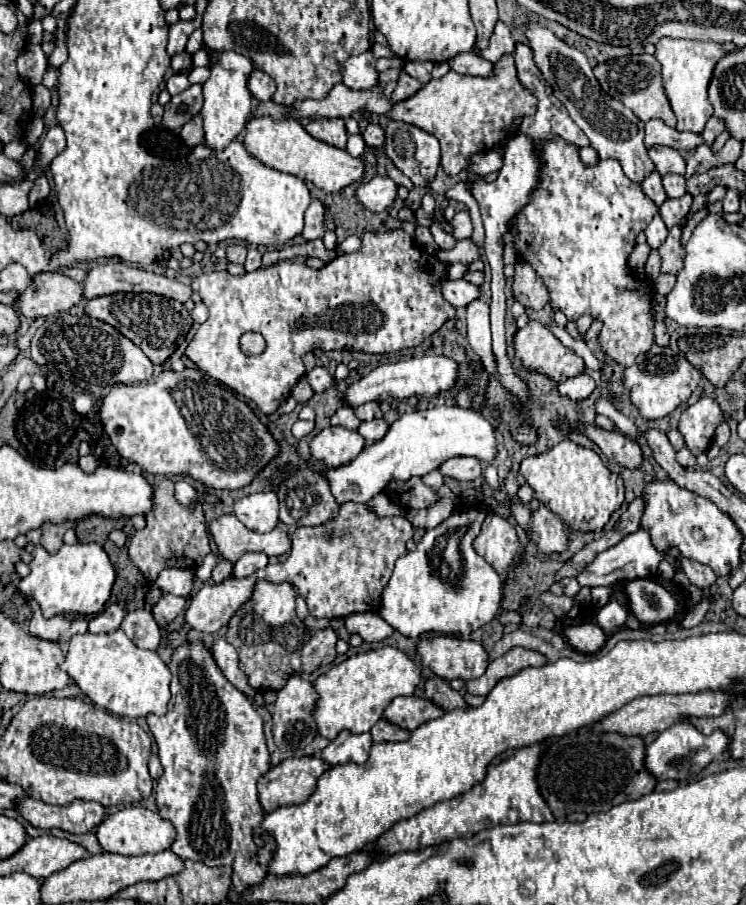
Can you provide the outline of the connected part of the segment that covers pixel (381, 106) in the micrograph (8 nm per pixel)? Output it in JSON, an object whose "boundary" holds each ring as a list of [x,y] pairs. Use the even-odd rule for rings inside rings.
{"boundary":[[[336,84],[322,100],[300,100],[288,106],[290,116],[302,118],[348,118],[354,112],[370,112],[386,116],[392,108],[390,98],[384,94],[382,86],[376,84],[366,92],[352,92],[344,84]]]}

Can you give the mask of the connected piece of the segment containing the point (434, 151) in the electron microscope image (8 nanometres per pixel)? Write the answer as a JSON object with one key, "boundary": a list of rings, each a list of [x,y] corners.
{"boundary":[[[390,118],[384,132],[384,154],[394,162],[394,166],[416,186],[430,184],[440,164],[438,140],[412,124]]]}

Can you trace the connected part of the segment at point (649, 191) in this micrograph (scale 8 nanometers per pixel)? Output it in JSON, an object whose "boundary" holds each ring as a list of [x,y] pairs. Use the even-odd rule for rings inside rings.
{"boundary":[[[652,172],[650,176],[646,176],[646,180],[640,182],[640,188],[650,200],[656,202],[656,206],[660,206],[666,200],[666,192],[664,192],[662,178],[658,176],[658,172]]]}

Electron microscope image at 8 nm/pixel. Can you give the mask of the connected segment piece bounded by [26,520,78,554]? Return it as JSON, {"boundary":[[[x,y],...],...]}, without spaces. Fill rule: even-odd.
{"boundary":[[[66,520],[66,524],[44,524],[42,528],[34,530],[34,532],[28,532],[26,538],[34,544],[40,544],[44,546],[50,554],[58,552],[58,548],[64,544],[62,538],[64,538],[64,532],[74,528],[78,524],[78,520]]]}

